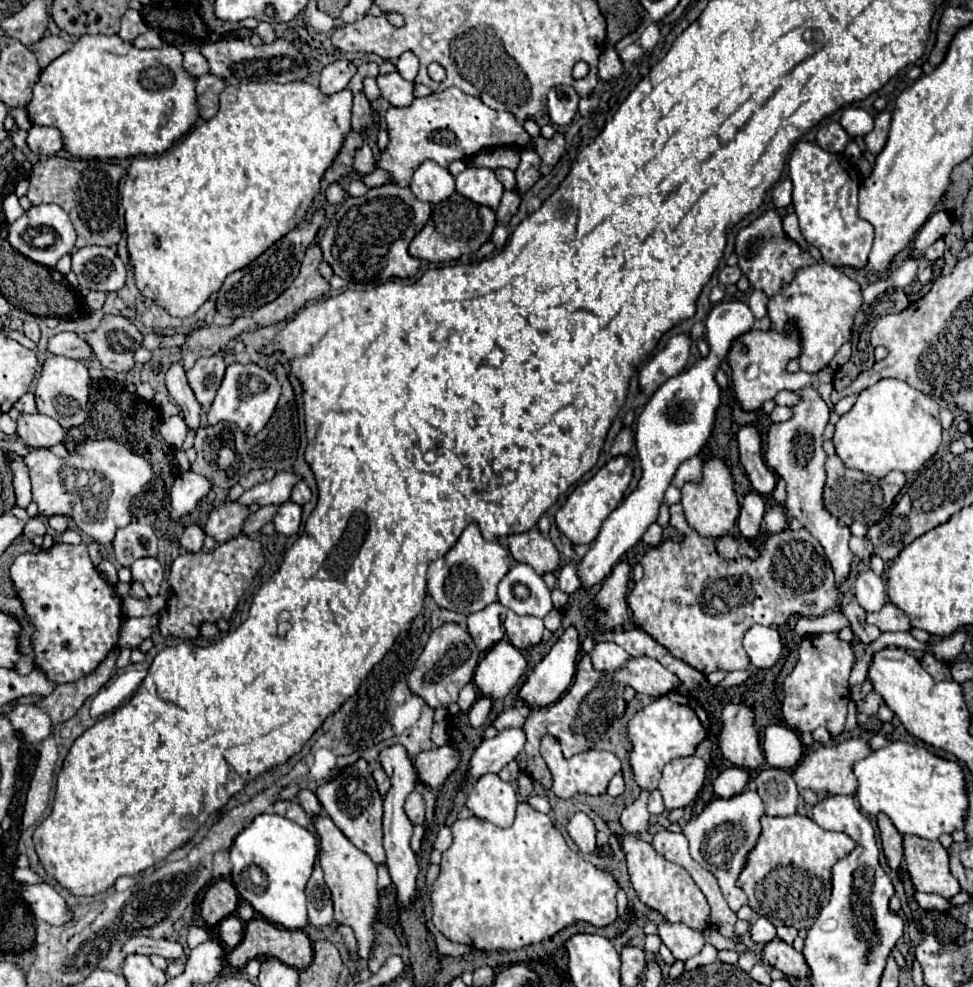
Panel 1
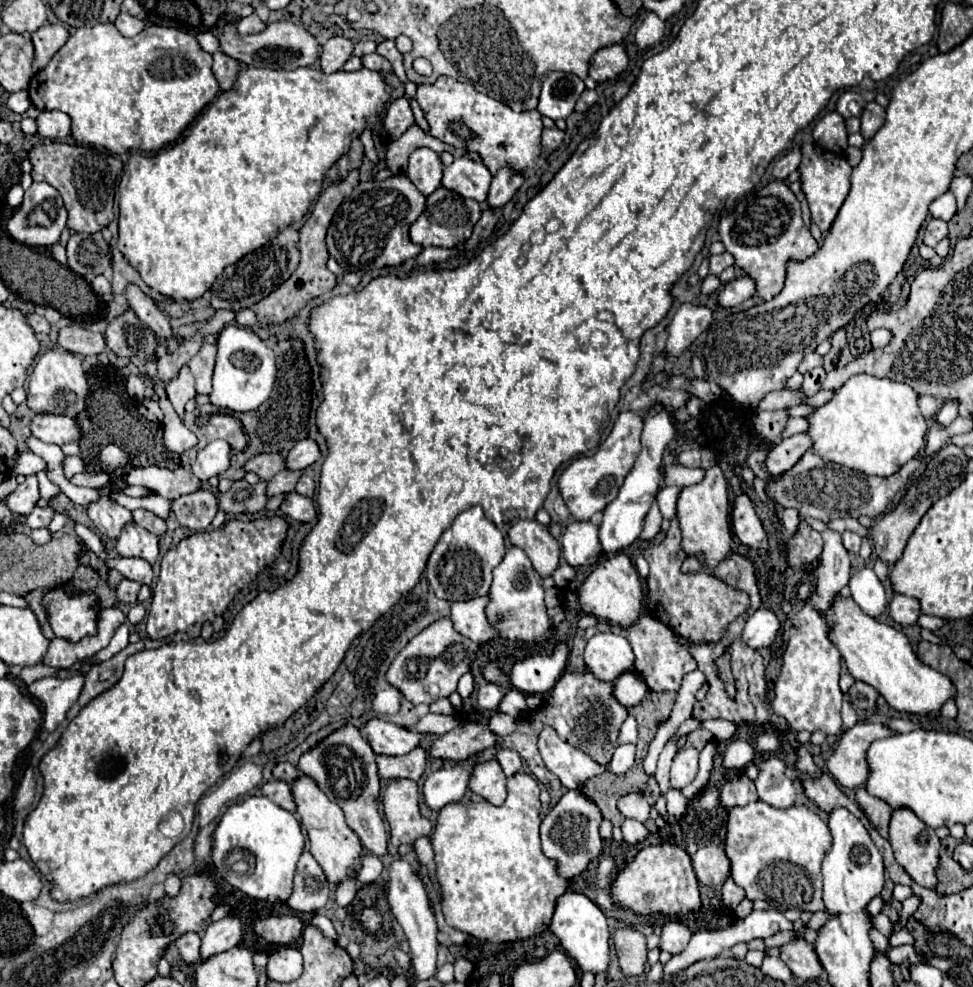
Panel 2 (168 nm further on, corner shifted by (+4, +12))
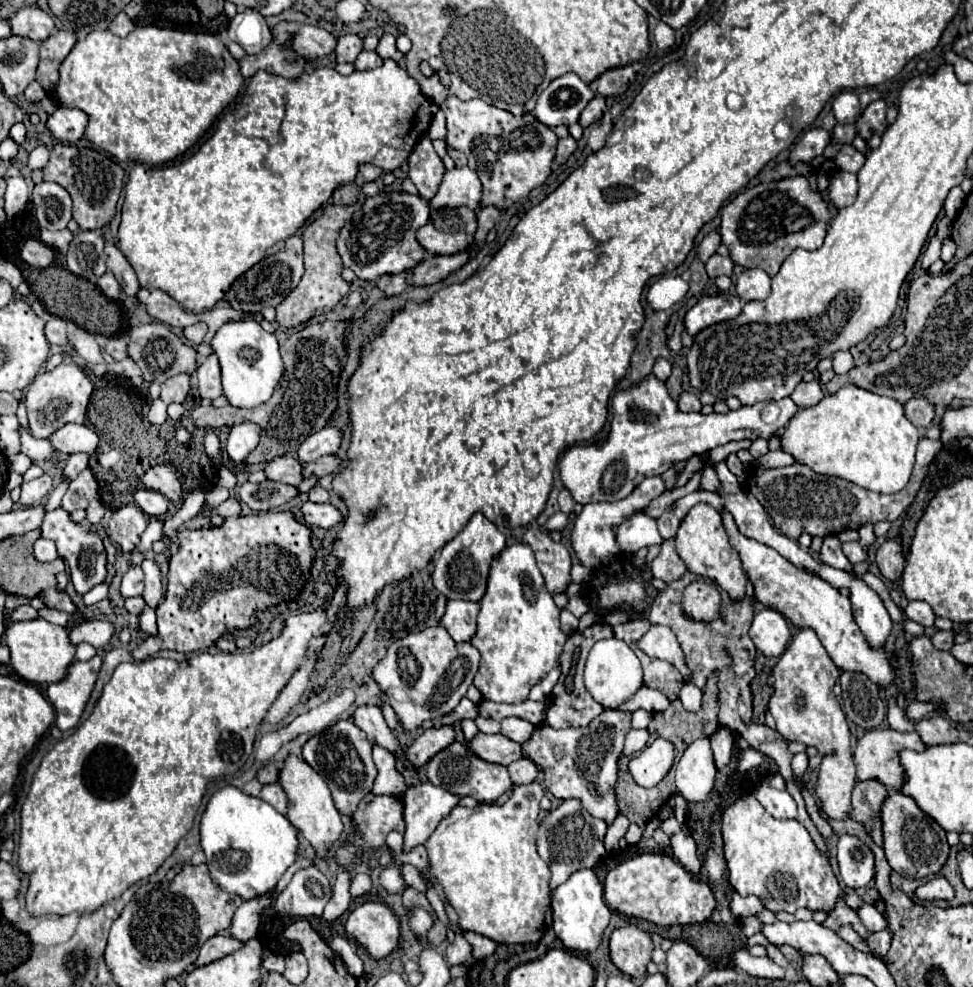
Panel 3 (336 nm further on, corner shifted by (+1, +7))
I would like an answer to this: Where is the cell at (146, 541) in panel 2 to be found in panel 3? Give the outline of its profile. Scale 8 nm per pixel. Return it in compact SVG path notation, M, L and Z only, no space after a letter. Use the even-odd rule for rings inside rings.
M143 559L141 569L145 573L145 591L143 591L143 599L149 607L157 607L159 599L161 599L161 571L157 567L157 563L153 559Z

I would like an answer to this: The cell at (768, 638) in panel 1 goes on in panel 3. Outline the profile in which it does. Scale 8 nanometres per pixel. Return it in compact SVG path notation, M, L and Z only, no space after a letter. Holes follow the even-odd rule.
M763 609L753 617L749 637L757 651L765 657L779 657L787 647L791 631L779 611Z

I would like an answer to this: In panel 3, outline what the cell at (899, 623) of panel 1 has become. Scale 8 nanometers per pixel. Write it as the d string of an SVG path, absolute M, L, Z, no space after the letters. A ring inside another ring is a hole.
M909 601L903 609L903 615L915 623L921 623L923 627L931 627L935 621L935 613L925 601Z

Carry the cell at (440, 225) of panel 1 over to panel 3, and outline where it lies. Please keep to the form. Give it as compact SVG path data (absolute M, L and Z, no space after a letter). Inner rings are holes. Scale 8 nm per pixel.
M467 207L431 209L429 223L417 231L417 241L431 255L453 255L469 249L475 229L475 211Z

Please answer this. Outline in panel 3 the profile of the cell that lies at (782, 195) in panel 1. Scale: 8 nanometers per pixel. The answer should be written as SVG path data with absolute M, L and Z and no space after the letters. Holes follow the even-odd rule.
M809 129L791 151L789 163L811 163L815 157L823 153L827 143L829 143L829 131Z

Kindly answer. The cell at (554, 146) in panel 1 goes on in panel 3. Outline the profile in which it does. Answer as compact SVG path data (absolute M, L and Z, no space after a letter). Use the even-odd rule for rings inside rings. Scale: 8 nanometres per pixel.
M569 136L567 139L559 139L557 153L555 153L555 163L565 163L572 153L577 149L577 141Z

